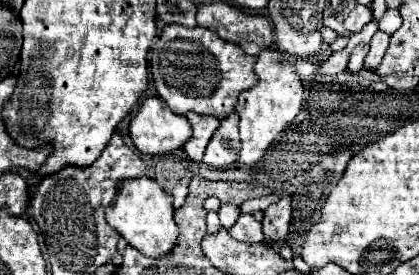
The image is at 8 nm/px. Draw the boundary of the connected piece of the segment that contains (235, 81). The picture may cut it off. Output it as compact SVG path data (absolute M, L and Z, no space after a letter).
M169 24L163 28L161 36L155 38L149 54L149 68L153 72L157 94L173 112L197 112L223 120L229 112L235 112L239 94L257 84L253 72L255 60L257 58L245 54L239 44L221 40L217 32L209 28L183 28L179 24Z

